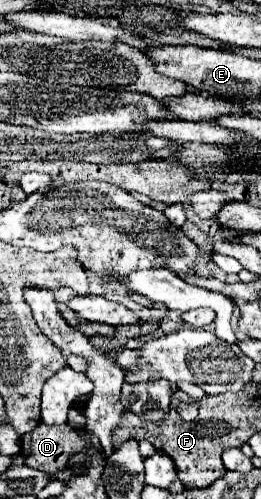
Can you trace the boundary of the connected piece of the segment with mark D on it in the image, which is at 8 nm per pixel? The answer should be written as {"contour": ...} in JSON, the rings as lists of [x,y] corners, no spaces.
{"contour":[[[40,423],[34,431],[20,437],[20,453],[26,459],[28,467],[40,469],[48,475],[56,475],[58,471],[68,467],[72,455],[82,451],[94,451],[78,429],[64,425],[48,427]]]}

